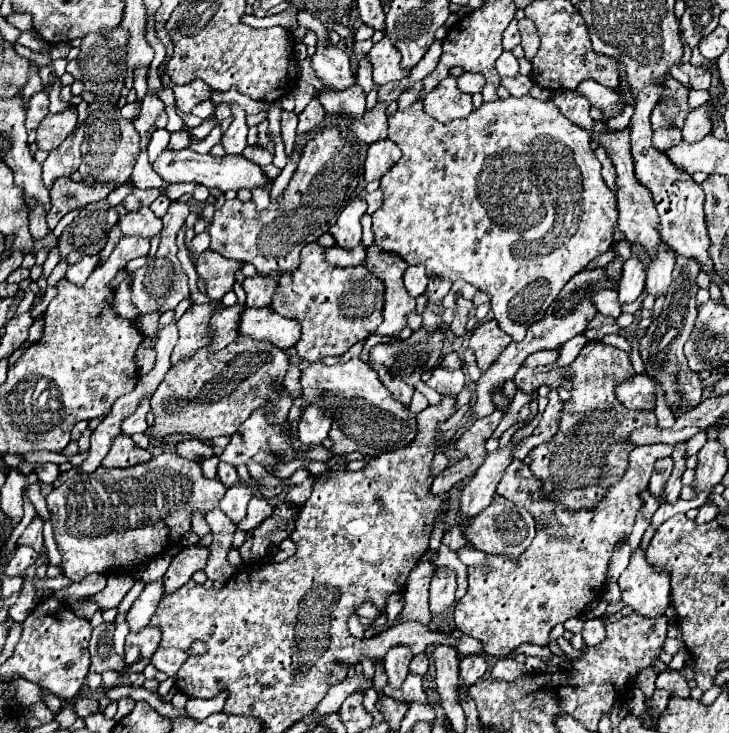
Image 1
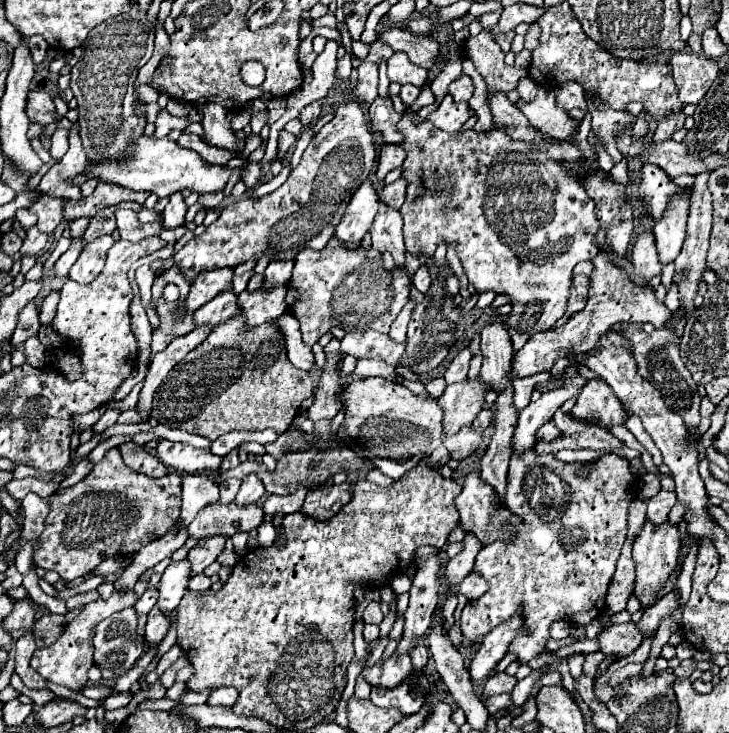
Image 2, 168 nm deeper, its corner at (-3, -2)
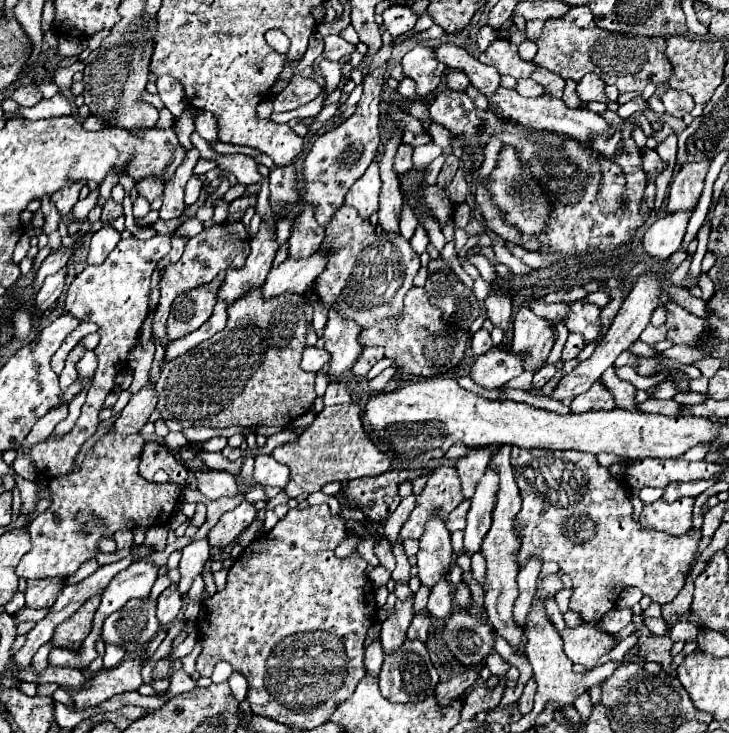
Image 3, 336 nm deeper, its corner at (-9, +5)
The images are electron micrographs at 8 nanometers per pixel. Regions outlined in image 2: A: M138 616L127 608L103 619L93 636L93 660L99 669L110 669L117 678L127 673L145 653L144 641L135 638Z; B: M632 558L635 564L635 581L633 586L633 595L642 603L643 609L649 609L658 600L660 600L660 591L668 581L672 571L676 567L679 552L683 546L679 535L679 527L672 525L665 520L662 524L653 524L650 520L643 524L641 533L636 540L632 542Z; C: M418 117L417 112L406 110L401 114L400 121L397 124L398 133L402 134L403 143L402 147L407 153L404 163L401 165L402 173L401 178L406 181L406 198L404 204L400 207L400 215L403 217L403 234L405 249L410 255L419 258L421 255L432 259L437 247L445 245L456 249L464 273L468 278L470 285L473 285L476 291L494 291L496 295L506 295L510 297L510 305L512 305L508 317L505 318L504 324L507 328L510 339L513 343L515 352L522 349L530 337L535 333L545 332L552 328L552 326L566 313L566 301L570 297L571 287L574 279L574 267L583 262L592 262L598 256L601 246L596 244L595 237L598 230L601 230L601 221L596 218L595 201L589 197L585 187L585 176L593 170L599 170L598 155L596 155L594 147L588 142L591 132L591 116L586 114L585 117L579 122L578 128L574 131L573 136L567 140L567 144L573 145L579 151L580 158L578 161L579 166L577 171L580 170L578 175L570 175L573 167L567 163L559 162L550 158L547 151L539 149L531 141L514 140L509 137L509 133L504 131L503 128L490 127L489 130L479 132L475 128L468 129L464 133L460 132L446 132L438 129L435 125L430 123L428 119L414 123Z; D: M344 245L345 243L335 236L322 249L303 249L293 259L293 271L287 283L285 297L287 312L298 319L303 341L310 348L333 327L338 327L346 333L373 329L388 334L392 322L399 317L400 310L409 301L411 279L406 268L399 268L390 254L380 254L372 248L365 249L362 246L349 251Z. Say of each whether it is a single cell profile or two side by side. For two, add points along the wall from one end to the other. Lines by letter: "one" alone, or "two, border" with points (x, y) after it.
A: one
B: one
C: one
D: one

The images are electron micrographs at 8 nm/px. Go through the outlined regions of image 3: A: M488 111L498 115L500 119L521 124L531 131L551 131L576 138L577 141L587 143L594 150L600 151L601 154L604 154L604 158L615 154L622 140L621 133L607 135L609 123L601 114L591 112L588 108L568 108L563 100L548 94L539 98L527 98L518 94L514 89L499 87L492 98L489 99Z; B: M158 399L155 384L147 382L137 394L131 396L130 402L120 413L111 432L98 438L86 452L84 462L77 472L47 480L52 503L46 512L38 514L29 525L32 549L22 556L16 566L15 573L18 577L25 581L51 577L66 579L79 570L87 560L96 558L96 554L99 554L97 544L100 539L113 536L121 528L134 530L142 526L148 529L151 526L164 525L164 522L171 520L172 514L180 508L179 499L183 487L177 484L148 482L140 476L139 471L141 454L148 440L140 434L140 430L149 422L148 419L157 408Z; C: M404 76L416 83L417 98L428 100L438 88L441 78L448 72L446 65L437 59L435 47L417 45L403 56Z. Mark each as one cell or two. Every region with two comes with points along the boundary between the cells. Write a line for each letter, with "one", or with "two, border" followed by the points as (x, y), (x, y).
A: one
B: two, border (110, 432), (123, 434), (139, 433)
C: one

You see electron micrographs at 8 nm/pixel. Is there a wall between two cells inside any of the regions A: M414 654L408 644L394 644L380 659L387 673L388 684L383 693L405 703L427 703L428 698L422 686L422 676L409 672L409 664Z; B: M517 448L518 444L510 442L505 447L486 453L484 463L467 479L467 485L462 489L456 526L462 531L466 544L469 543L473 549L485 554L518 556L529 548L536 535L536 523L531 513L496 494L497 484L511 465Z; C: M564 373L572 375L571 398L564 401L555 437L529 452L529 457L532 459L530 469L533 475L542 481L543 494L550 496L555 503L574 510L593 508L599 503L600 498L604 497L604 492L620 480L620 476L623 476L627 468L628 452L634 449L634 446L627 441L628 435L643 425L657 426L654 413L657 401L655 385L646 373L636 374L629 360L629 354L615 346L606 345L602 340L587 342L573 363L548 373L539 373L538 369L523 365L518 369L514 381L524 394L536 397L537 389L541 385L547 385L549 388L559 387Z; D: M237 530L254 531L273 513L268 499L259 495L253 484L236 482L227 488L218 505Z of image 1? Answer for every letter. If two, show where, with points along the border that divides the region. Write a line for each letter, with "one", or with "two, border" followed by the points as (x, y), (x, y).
A: two, border (408, 671), (398, 686), (388, 684)
B: two, border (495, 493), (490, 503), (474, 515), (467, 517), (459, 512)
C: two, border (636, 374), (622, 380), (614, 388), (614, 396), (628, 409), (653, 410)
D: two, border (257, 494), (247, 503), (244, 517), (235, 524)

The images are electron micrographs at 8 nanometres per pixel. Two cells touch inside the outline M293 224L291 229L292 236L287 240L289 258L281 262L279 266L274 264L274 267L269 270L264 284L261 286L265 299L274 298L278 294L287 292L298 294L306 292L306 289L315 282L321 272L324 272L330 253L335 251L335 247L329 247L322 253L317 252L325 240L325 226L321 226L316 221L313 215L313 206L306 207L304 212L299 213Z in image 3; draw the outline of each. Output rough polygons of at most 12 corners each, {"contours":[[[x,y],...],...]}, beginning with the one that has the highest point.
{"contours":[[[313,206],[299,213],[291,229],[289,258],[312,256],[325,240],[325,226]],[[335,247],[274,264],[264,298],[306,292]]]}

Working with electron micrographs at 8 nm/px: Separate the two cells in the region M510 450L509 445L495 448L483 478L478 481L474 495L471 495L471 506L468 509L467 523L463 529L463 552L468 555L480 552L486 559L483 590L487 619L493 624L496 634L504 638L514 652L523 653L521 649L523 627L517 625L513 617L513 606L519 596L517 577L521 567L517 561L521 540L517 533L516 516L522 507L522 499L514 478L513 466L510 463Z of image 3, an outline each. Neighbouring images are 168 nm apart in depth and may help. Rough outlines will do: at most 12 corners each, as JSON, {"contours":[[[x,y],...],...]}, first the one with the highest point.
{"contours":[[[509,445],[495,448],[499,492],[480,554],[487,619],[514,652],[522,499]],[[497,469],[480,478],[463,529],[464,553],[480,552],[499,492]]]}

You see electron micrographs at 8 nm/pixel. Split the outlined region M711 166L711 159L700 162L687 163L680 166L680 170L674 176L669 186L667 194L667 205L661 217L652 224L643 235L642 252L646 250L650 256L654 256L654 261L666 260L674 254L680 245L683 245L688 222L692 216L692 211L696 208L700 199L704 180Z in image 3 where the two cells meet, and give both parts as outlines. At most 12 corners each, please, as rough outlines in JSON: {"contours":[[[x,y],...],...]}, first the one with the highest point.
{"contours":[[[711,159],[680,166],[665,213],[696,208]],[[692,212],[662,213],[643,235],[642,252],[666,260],[683,245]]]}

